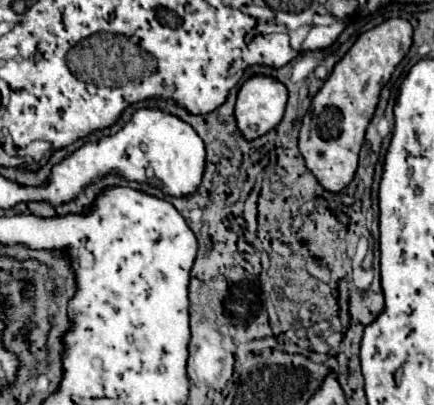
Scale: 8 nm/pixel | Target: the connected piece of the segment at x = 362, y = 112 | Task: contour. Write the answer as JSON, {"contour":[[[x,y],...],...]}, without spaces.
{"contour":[[[391,18],[381,26],[365,32],[353,48],[335,64],[329,80],[317,92],[299,132],[299,150],[307,168],[327,192],[345,190],[357,170],[359,150],[365,130],[375,114],[379,94],[389,82],[397,64],[413,44],[413,28],[403,18]]]}

